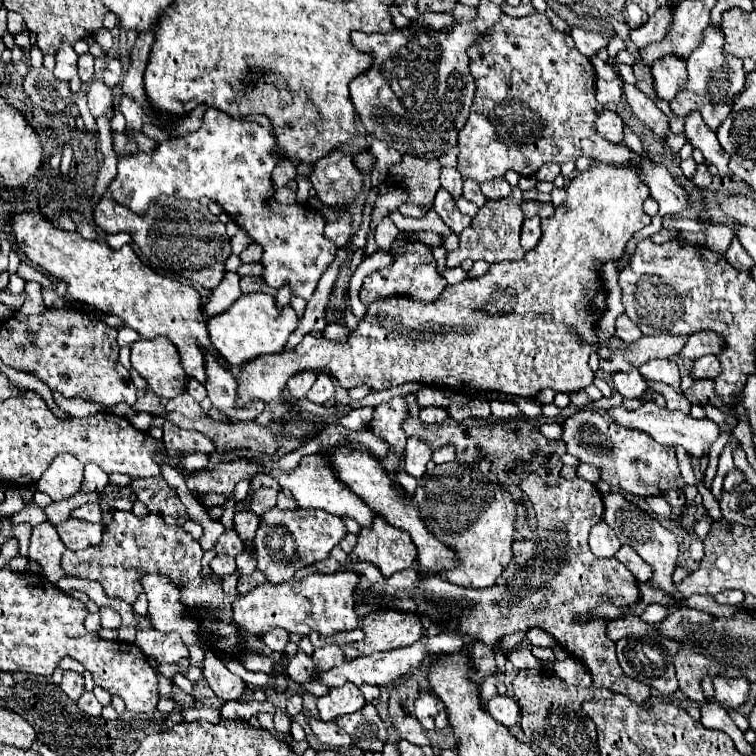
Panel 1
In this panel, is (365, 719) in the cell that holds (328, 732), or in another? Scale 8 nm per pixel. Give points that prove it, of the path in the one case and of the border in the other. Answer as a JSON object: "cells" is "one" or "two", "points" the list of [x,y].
{"cells":"two","points":[[336,722],[337,725],[341,727],[341,729],[344,729],[352,737],[354,744]]}

